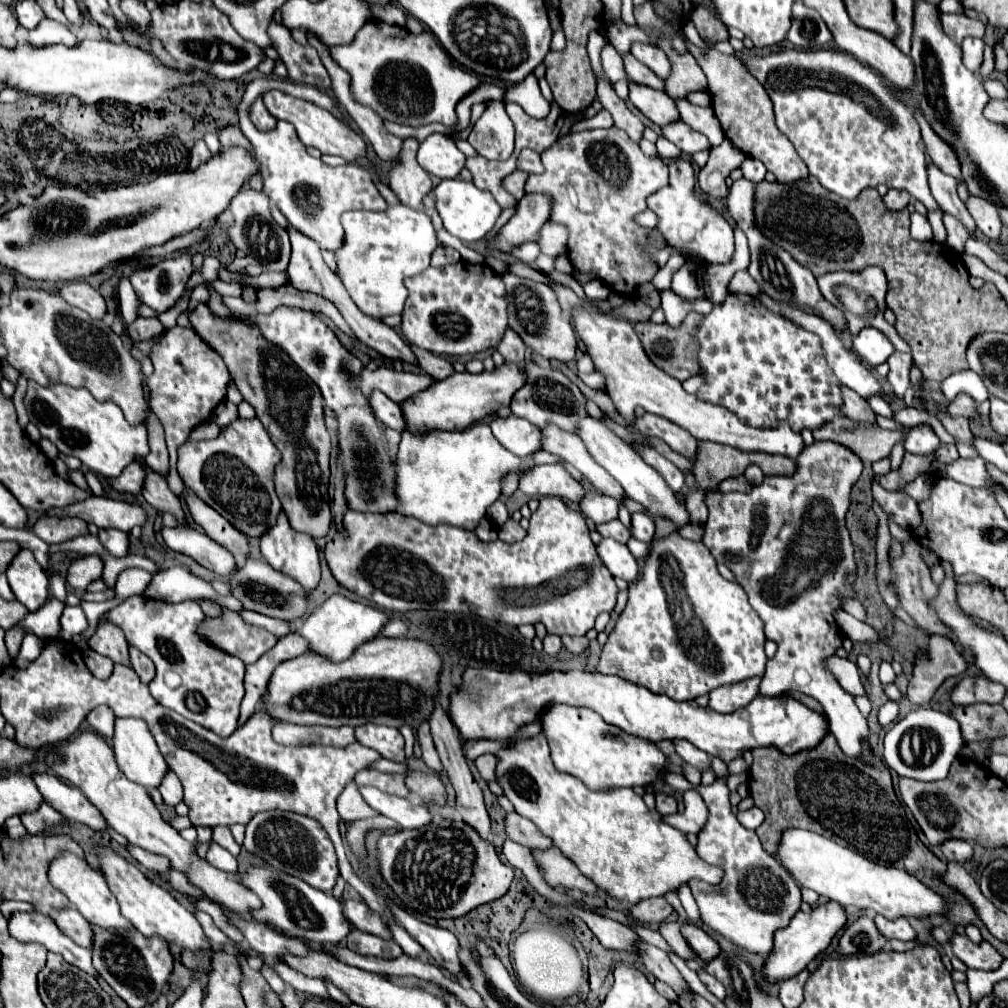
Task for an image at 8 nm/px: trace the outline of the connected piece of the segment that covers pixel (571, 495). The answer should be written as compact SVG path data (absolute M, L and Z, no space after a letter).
M561 465L531 467L531 471L521 475L519 489L529 497L553 495L553 497L575 501L575 503L585 495L583 487Z

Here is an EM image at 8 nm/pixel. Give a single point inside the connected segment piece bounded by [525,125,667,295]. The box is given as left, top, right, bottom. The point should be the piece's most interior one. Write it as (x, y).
(597, 180)

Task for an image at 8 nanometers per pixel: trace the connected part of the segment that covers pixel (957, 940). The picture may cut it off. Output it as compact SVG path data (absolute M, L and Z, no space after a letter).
M953 933L949 945L951 945L953 955L959 957L969 969L995 971L1005 959L991 943L983 941L981 945L975 945L975 943L971 943L971 939L967 935Z

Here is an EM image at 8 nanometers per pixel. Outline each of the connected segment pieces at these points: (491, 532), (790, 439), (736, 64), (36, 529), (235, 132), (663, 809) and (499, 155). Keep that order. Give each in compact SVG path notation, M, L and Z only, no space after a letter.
M487 517L481 519L481 523L479 523L479 527L475 529L475 533L477 533L477 537L479 537L481 541L495 541L495 539L497 539L497 527L495 527Z
M575 309L573 325L579 337L583 339L583 343L587 345L587 353L591 355L595 367L605 375L609 397L613 399L617 411L629 425L635 423L635 407L641 405L645 411L661 415L677 423L679 427L687 429L697 441L713 441L747 453L761 451L771 455L785 455L789 459L797 459L797 455L805 449L801 433L793 431L791 427L775 427L775 429L749 427L741 423L741 419L737 419L733 413L725 411L723 407L717 407L715 403L705 403L703 399L697 399L697 395L689 395L681 387L681 381L673 379L659 367L649 363L649 357L645 355L641 341L637 339L637 333L633 331L631 323L617 321L609 315Z
M687 43L687 49L695 55L697 63L701 65L707 77L711 105L717 119L721 121L725 137L745 155L763 161L779 183L795 183L797 179L805 179L809 175L807 165L801 161L791 141L777 129L771 99L767 91L761 87L761 83L757 83L757 79L747 71L747 67L737 57L723 55L713 47L709 47L705 55L701 55L701 49L695 49L691 43Z
M41 517L28 530L47 543L61 543L61 541L89 535L87 523L77 517Z
M235 125L225 127L225 129L219 133L219 139L221 139L221 145L223 145L223 147L245 147L247 151L253 151L249 139L245 139L245 135L241 133L241 129L235 127Z
M657 793L657 795L655 795L655 801L657 801L657 811L659 811L661 815L677 813L677 799L675 799L675 797L665 795L665 793Z
M485 101L487 107L475 123L469 143L485 159L503 161L513 153L513 121L505 111L503 101Z

